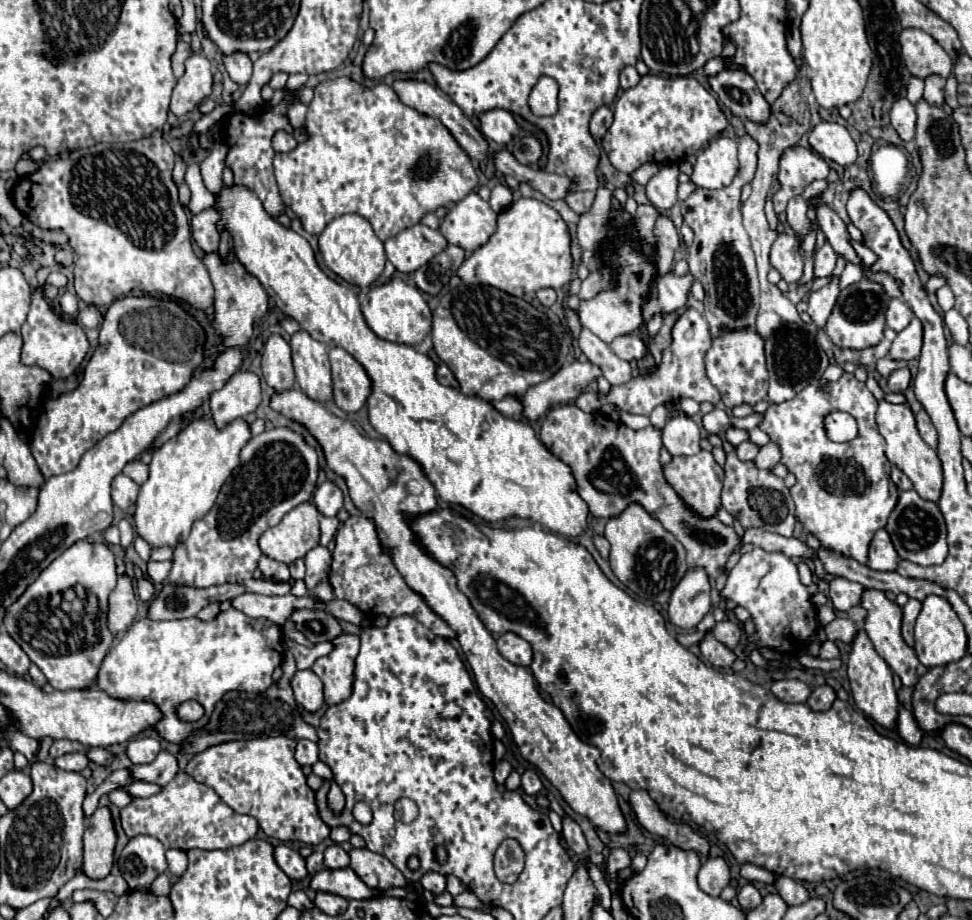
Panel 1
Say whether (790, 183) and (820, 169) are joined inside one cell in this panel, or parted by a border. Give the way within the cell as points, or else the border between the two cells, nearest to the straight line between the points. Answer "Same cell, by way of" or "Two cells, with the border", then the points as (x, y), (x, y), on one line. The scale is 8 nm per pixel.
Same cell, by way of (794, 169)

